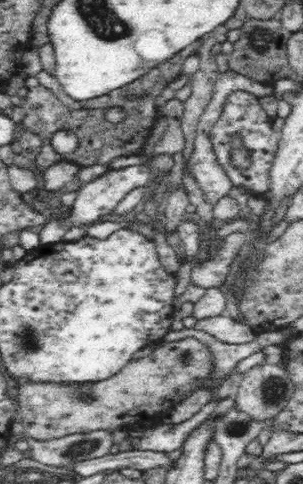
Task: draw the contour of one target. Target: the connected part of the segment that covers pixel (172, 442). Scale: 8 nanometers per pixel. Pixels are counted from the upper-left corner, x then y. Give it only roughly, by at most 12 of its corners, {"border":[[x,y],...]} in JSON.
{"border":[[220,399],[211,400],[190,419],[144,431],[138,452],[172,454],[210,416]]}

